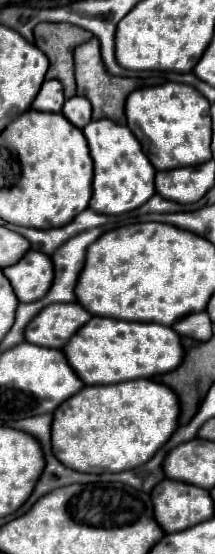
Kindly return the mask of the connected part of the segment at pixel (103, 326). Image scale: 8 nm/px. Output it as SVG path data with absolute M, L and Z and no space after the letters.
M94 316L64 348L64 354L68 354L68 362L72 362L72 368L76 368L84 384L116 384L176 370L182 364L184 348L180 334L170 326Z

